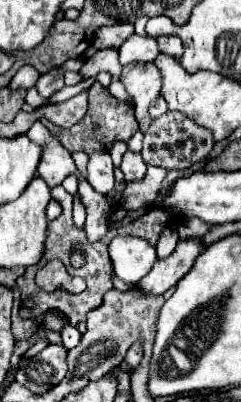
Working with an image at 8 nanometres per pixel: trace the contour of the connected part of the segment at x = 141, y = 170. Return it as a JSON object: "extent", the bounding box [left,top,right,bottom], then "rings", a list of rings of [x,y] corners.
{"extent":[120,152,146,180],"rings":[[[126,152],[124,154],[120,170],[124,172],[126,180],[140,180],[140,178],[146,176],[146,164],[144,164],[144,160],[142,160],[140,154],[134,154],[134,152]]]}

